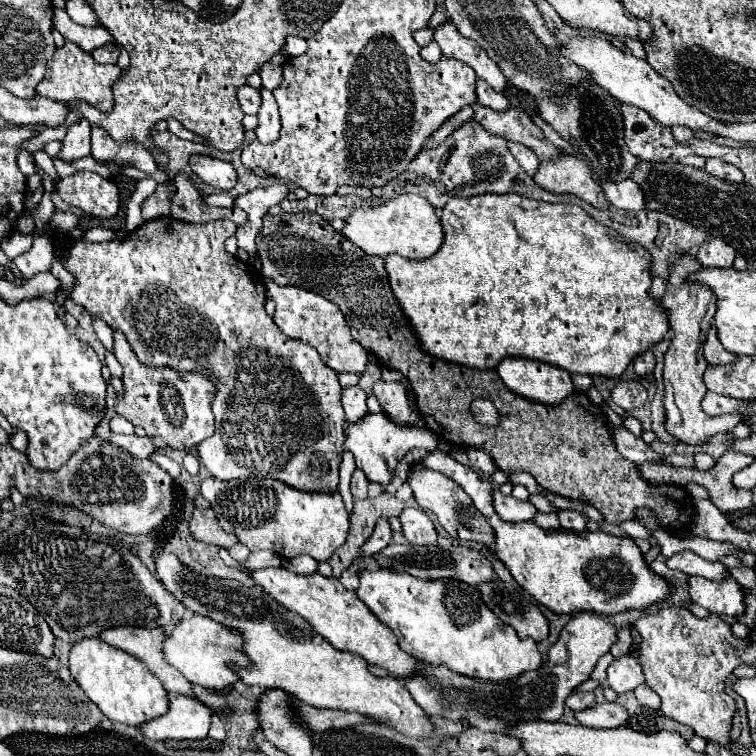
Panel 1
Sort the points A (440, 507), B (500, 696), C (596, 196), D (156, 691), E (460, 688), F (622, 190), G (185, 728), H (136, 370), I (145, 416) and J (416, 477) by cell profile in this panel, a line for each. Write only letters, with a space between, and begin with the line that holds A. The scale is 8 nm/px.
A J
B E
C
D
F
G
H I

